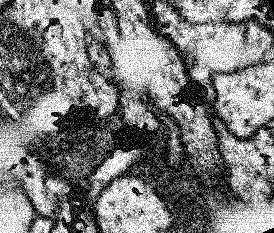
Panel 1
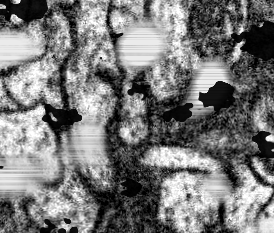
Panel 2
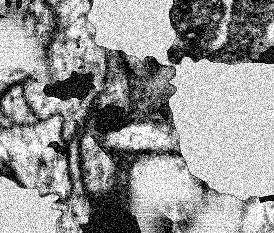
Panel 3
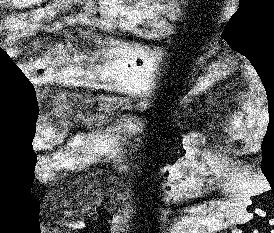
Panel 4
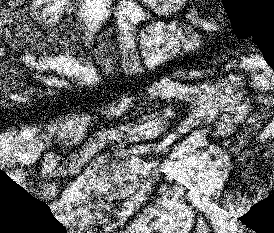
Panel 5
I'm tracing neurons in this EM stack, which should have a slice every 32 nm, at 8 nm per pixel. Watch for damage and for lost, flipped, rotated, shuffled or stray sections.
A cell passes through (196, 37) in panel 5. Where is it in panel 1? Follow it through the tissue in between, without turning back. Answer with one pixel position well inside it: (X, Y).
(132, 219)

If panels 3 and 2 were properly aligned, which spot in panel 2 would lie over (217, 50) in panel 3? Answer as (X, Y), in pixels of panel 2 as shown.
(234, 59)

